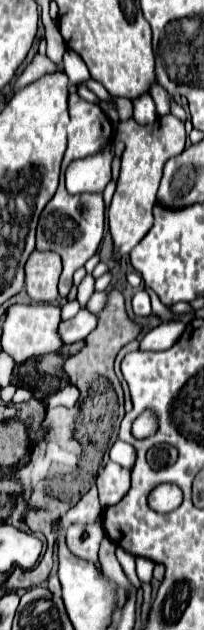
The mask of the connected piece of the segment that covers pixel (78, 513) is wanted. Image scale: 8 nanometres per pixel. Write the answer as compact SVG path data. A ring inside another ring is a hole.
M92 486L82 498L80 502L66 514L70 524L94 524L98 520L102 512L100 500L98 500L98 490L96 486Z

